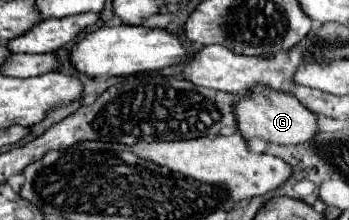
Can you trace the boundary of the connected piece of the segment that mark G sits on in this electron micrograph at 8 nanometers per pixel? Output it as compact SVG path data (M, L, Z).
M253 88L251 98L241 100L241 104L237 104L237 120L239 132L243 132L245 138L261 138L265 142L281 146L303 144L319 134L317 116L313 112L303 108L293 96L269 88Z

